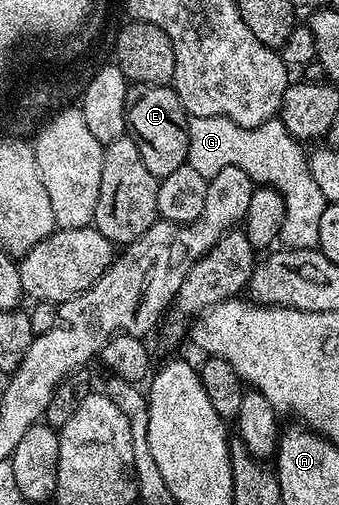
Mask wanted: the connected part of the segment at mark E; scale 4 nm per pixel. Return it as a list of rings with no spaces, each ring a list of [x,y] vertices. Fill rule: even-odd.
[[[144,82],[128,85],[125,112],[130,137],[135,139],[141,160],[145,160],[145,168],[149,168],[155,178],[162,180],[169,176],[169,172],[186,163],[189,152],[189,115],[184,110],[174,85],[158,86]]]

